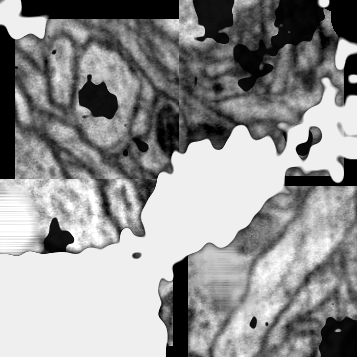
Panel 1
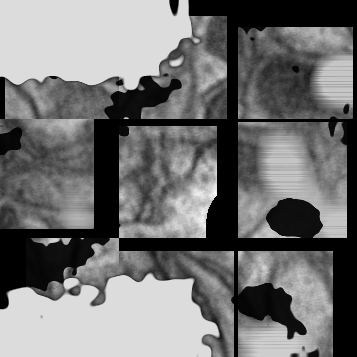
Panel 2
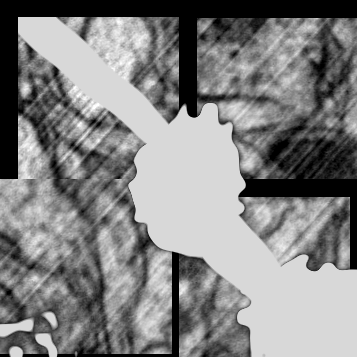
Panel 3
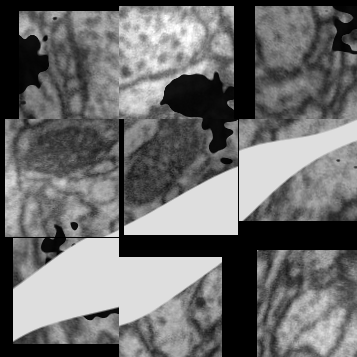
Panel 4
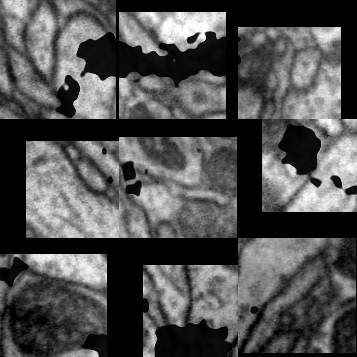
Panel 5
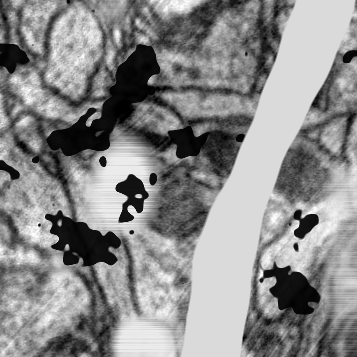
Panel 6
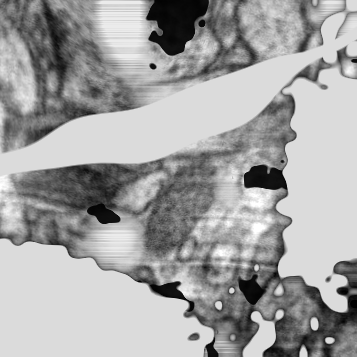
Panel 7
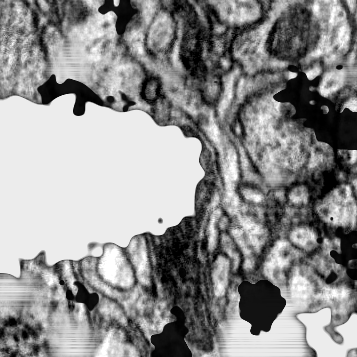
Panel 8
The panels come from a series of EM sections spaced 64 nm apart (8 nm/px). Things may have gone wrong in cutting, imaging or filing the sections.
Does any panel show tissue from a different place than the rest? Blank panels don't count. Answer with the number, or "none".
8

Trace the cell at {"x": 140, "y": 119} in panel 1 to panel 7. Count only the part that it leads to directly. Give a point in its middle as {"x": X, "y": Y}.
{"x": 239, "y": 55}

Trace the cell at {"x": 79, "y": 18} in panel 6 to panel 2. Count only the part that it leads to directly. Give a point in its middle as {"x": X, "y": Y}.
{"x": 303, "y": 310}

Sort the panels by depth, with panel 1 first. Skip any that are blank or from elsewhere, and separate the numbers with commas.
1, 5, 2, 6, 3, 4, 7

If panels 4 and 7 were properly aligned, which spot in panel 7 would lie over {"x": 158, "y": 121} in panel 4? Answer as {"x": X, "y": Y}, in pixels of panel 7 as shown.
{"x": 173, "y": 174}

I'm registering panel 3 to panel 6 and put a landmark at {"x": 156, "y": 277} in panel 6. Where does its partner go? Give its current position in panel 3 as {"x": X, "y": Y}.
{"x": 164, "y": 301}

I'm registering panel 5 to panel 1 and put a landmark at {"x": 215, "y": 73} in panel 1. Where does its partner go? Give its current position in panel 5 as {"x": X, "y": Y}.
{"x": 217, "y": 88}

